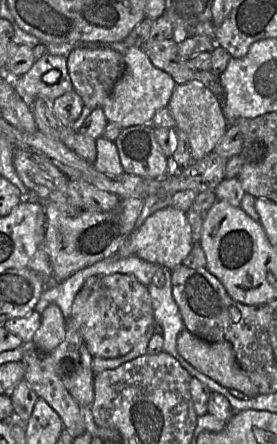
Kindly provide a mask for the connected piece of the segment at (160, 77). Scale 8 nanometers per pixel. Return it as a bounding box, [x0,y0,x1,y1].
[103,46,176,129]

